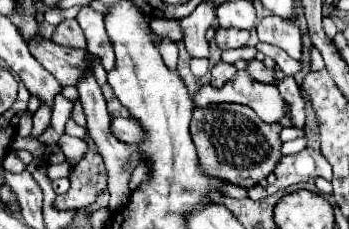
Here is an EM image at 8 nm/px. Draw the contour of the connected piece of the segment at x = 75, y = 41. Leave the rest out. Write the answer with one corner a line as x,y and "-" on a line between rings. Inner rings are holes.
66,20
66,22
58,24
52,34
52,42
60,44
60,46
70,46
76,50
86,50
86,38
76,20

